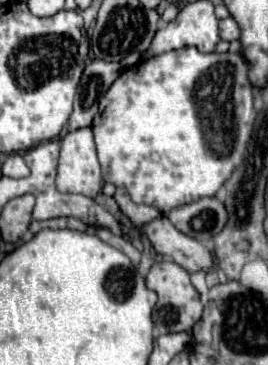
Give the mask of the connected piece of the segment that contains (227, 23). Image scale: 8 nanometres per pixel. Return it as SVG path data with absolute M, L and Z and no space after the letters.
M234 18L220 20L220 38L226 40L226 42L232 42L232 40L238 40L240 38L240 28L234 22Z

